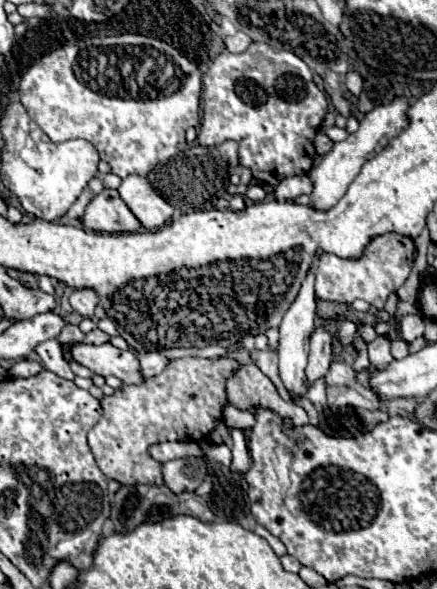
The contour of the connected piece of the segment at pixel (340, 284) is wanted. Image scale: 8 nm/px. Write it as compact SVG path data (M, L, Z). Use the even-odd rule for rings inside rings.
M384 233L370 239L362 257L342 259L332 253L322 253L316 265L316 297L336 303L352 303L354 299L364 299L372 307L384 307L388 295L396 291L410 275L414 261L414 241L398 233Z

